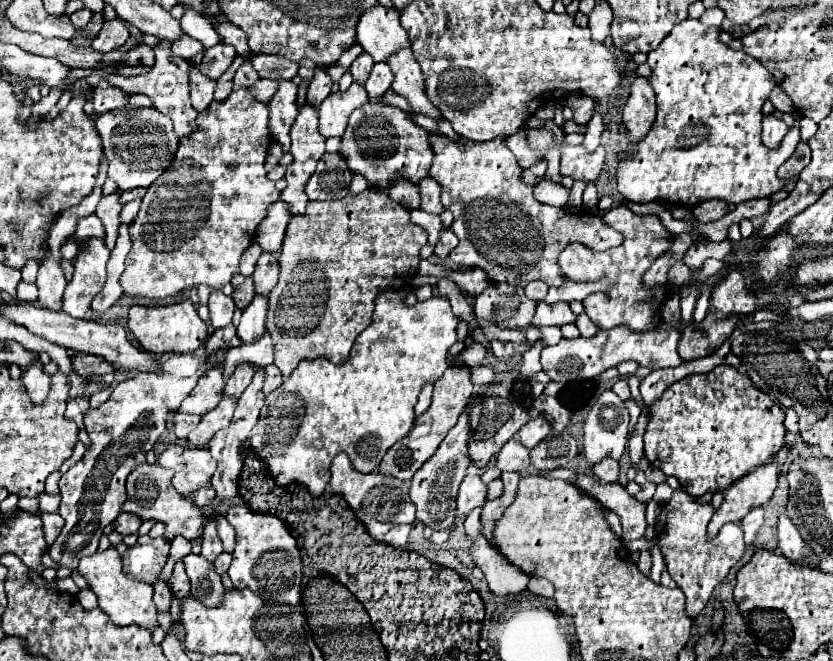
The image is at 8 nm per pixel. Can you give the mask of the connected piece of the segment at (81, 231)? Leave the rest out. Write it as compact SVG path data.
M90 215L90 217L84 217L78 221L78 229L76 229L76 241L86 241L90 237L100 237L104 239L106 237L106 231L104 231L104 225L102 221L96 217L96 215Z

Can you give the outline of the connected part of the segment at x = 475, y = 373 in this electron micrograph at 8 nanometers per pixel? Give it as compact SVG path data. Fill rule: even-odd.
M474 367L474 369L470 369L470 381L474 385L494 383L496 381L496 371L492 367Z

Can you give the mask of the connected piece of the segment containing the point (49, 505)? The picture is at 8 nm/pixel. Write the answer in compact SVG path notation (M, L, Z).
M42 493L40 497L40 509L46 511L46 513L58 513L58 505L60 505L60 495L48 495L48 493Z

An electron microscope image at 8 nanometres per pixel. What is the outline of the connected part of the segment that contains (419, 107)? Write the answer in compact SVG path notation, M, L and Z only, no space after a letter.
M402 49L388 59L388 65L394 71L392 89L396 95L404 97L410 103L412 113L422 113L430 119L442 119L440 111L428 101L424 93L424 75L420 71L418 61L412 55L412 49Z

